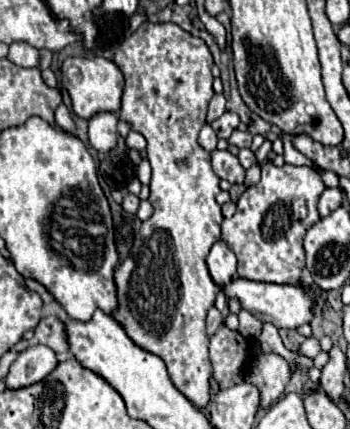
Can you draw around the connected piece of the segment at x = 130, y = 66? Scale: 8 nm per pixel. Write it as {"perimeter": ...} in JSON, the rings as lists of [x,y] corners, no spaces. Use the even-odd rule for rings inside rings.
{"perimeter":[[[145,20],[137,32],[133,32],[127,40],[117,46],[113,62],[121,68],[125,76],[125,90],[119,110],[119,120],[127,122],[131,130],[139,132],[147,140],[147,158],[151,162],[151,194],[149,202],[153,204],[153,216],[143,222],[141,236],[147,240],[141,244],[139,254],[129,256],[117,270],[117,298],[119,308],[113,312],[115,320],[125,328],[129,338],[165,360],[169,376],[177,390],[181,390],[197,408],[203,408],[209,402],[209,378],[211,378],[211,362],[209,362],[209,336],[205,334],[205,316],[213,306],[215,296],[219,294],[219,286],[213,282],[205,258],[211,246],[221,238],[221,206],[215,196],[219,194],[219,178],[211,170],[211,156],[197,142],[197,134],[205,124],[207,104],[213,98],[213,56],[207,44],[181,30],[171,22],[149,22]]]}

